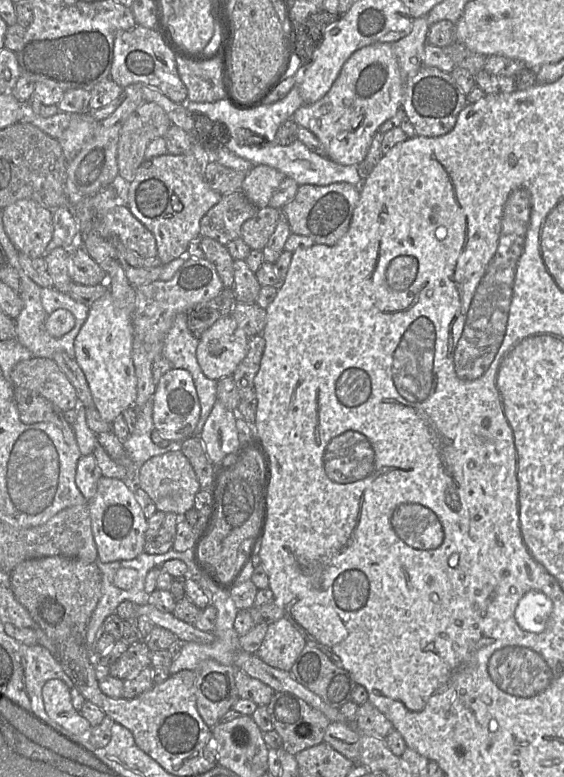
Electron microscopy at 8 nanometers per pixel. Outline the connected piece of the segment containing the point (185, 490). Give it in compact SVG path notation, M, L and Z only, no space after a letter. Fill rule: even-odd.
M170 450L147 460L138 468L132 485L144 490L158 511L179 516L184 516L188 510L194 508L196 493L201 490L192 465L181 450Z

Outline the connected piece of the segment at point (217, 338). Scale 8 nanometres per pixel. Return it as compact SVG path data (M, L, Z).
M231 314L219 318L205 330L196 350L205 376L217 381L232 376L248 353L248 339Z

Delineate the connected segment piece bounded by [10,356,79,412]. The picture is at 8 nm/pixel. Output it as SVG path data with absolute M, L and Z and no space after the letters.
M32 356L18 362L11 371L10 381L14 388L22 387L44 397L62 412L77 410L79 406L75 388L51 358Z

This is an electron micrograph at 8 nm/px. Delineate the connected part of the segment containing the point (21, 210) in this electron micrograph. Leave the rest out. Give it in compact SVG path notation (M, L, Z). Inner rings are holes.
M21 199L2 210L4 230L18 252L43 257L53 235L52 211L31 199Z

